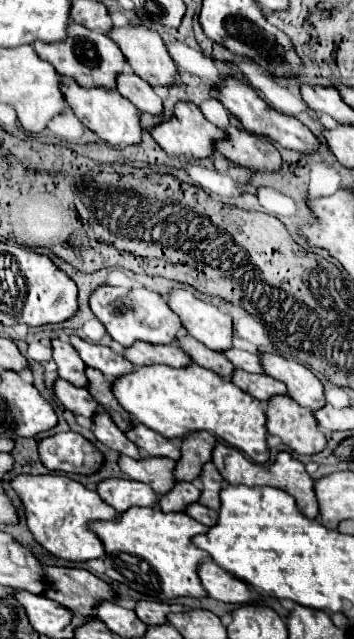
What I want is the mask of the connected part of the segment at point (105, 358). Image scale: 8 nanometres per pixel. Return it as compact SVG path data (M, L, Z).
M69 336L69 342L77 350L79 358L87 366L101 370L107 376L107 380L115 380L115 378L131 372L131 368L133 368L131 362L127 362L123 356L111 352L107 346L89 344L89 342L81 340L79 336Z

